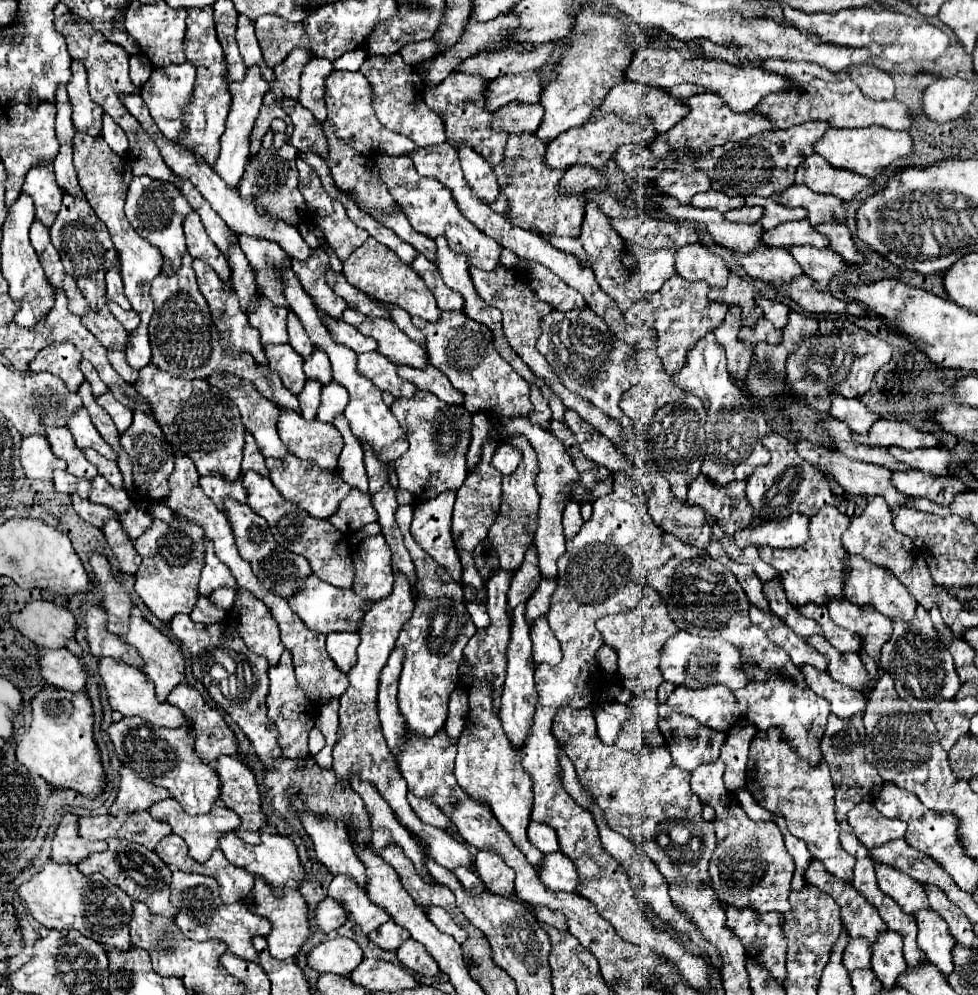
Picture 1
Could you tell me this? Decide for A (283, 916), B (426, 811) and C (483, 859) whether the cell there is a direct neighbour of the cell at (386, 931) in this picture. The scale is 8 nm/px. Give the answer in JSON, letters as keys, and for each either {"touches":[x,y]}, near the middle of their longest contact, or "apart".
{"A":"apart","B":"apart","C":"apart"}

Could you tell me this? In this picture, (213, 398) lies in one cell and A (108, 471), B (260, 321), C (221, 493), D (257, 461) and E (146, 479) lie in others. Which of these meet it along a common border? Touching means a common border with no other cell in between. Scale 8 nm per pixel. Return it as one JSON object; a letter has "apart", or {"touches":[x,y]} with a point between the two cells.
{"A":"apart","B":"apart","C":{"touches":[221,477]},"D":{"touches":[242,451]},"E":{"touches":[163,434]}}

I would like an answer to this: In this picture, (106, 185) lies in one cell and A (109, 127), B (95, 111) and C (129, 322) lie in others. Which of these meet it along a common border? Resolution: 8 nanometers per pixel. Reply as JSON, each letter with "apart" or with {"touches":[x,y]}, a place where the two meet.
{"A":{"touches":[110,147]},"B":{"touches":[87,132]},"C":{"touches":[139,317]}}

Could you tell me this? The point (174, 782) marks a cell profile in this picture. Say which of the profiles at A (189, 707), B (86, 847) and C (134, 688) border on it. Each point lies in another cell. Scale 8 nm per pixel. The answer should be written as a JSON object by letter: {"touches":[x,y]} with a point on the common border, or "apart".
{"A":{"touches":[193,748]},"B":"apart","C":{"touches":[155,725]}}

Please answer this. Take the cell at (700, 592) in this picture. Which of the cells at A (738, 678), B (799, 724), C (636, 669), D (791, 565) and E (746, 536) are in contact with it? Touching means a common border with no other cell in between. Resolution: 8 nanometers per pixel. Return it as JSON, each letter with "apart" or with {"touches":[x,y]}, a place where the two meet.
{"A":{"touches":[712,634]},"B":{"touches":[783,673]},"C":{"touches":[665,605]},"D":"apart","E":"apart"}

